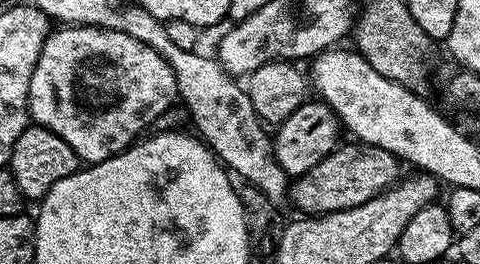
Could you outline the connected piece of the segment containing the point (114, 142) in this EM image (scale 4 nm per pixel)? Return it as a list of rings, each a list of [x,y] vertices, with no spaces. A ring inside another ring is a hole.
[[[62,26],[59,29],[59,32],[58,29],[51,31],[50,37],[44,42],[44,50],[40,50],[40,58],[34,63],[32,82],[30,83],[30,118],[37,127],[50,128],[52,134],[60,134],[60,138],[64,138],[64,142],[68,142],[68,146],[72,146],[79,161],[85,162],[87,165],[99,164],[110,156],[115,156],[118,152],[129,148],[147,131],[145,128],[149,124],[153,125],[165,112],[171,111],[173,104],[170,103],[175,103],[178,94],[176,74],[169,62],[160,54],[156,54],[156,50],[152,50],[152,46],[144,46],[144,42],[136,42],[136,38],[128,38],[128,34],[89,26]]]

